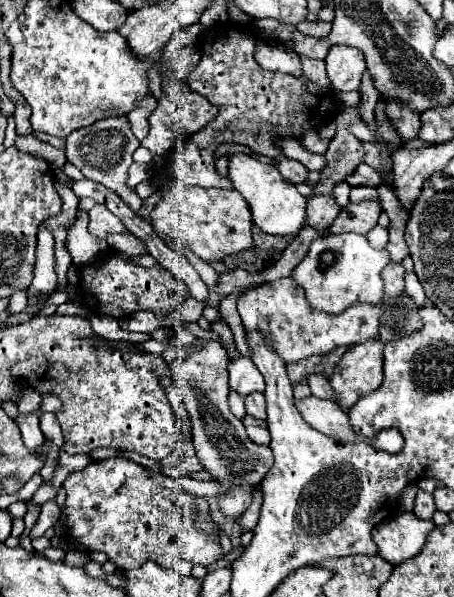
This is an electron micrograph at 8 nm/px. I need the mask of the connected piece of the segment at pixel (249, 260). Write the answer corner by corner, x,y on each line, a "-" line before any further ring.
256,225
252,227
252,239
254,245
248,251
240,251
240,255
228,255
224,259
224,265
230,269
256,269
262,271
268,263
276,261
286,245
292,241
288,237
274,237
274,235
264,235

